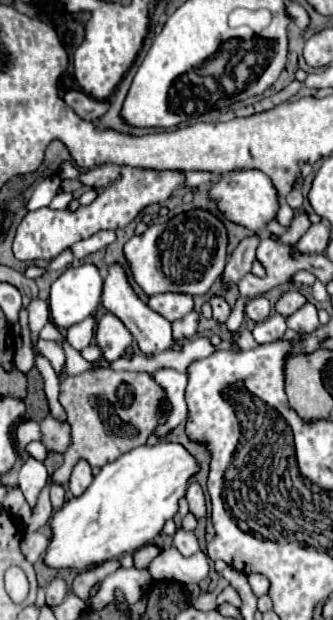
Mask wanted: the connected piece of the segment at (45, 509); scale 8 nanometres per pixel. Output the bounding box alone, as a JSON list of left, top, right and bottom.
[24,489,52,533]

